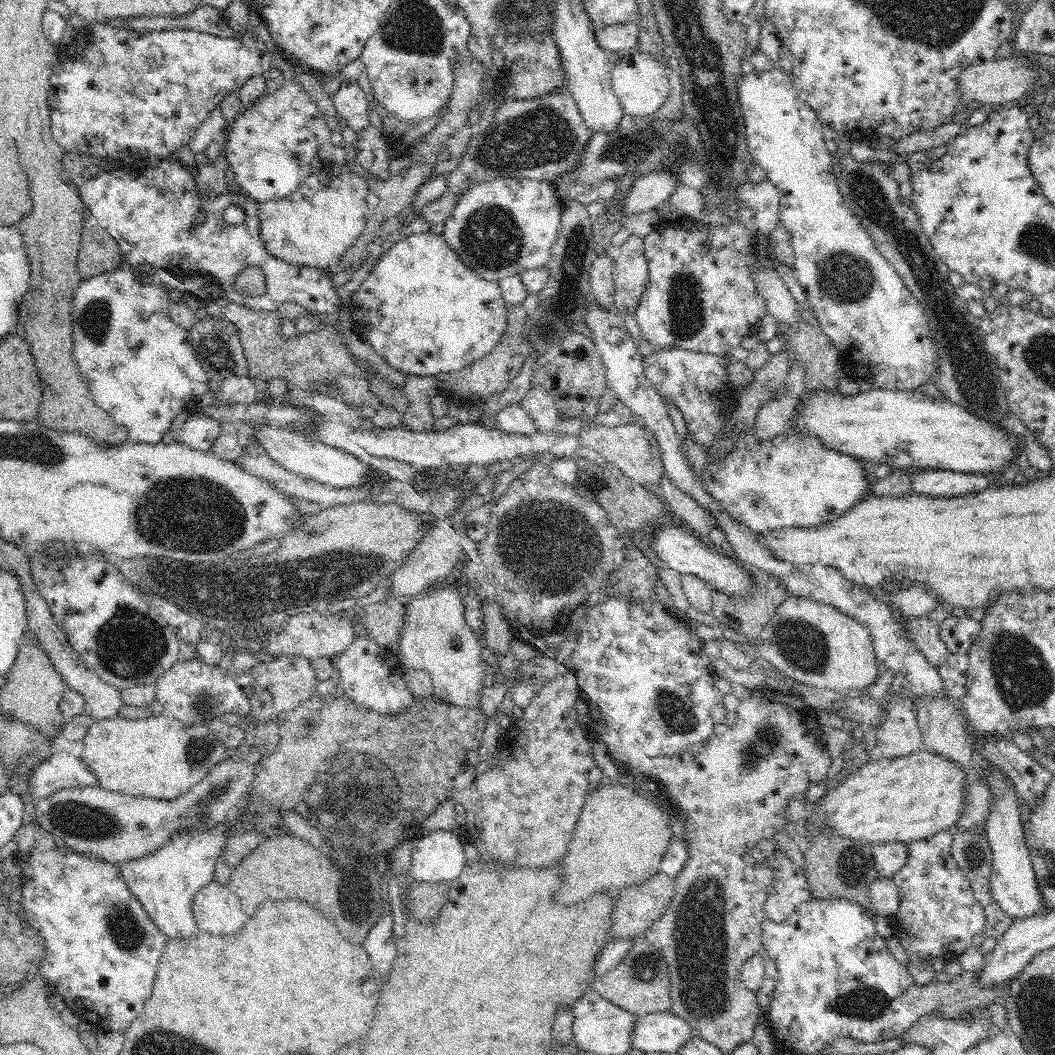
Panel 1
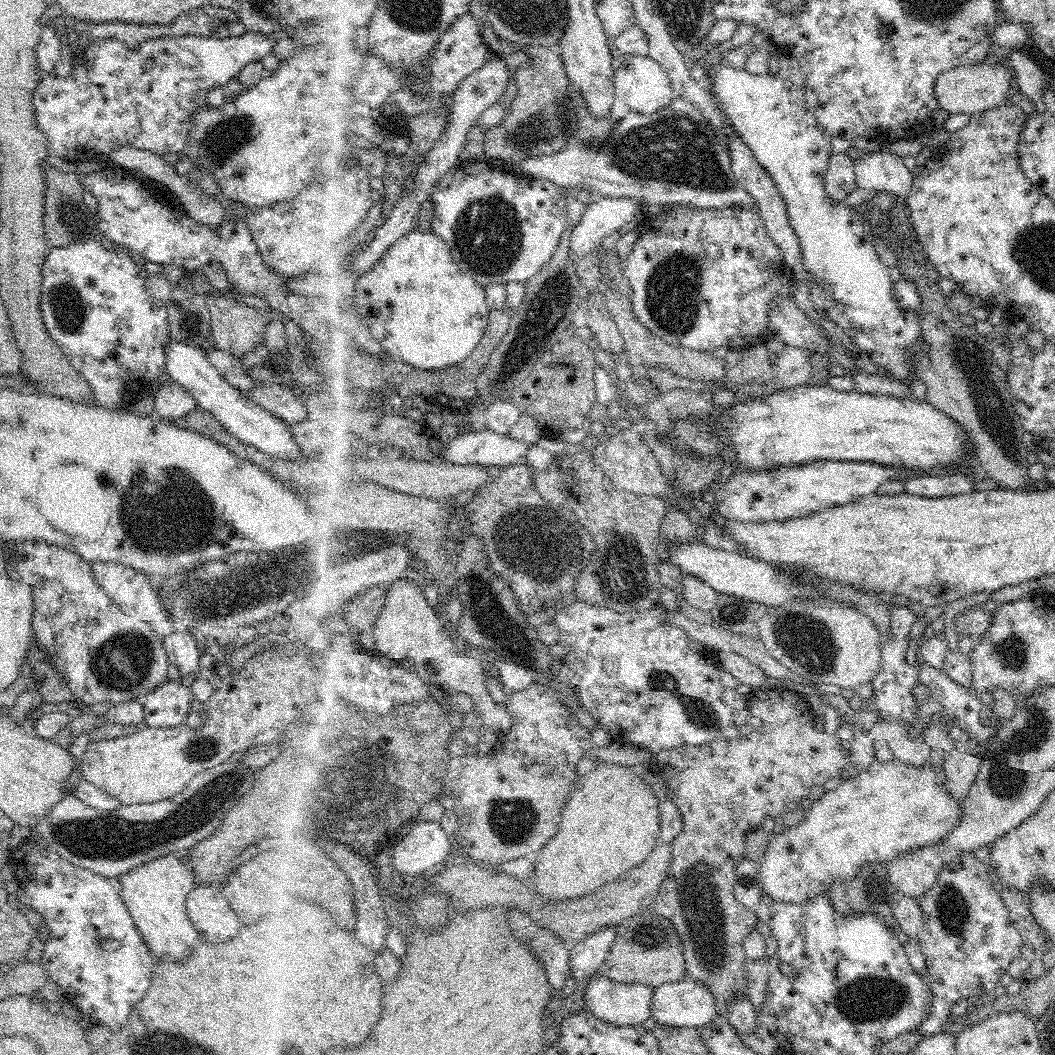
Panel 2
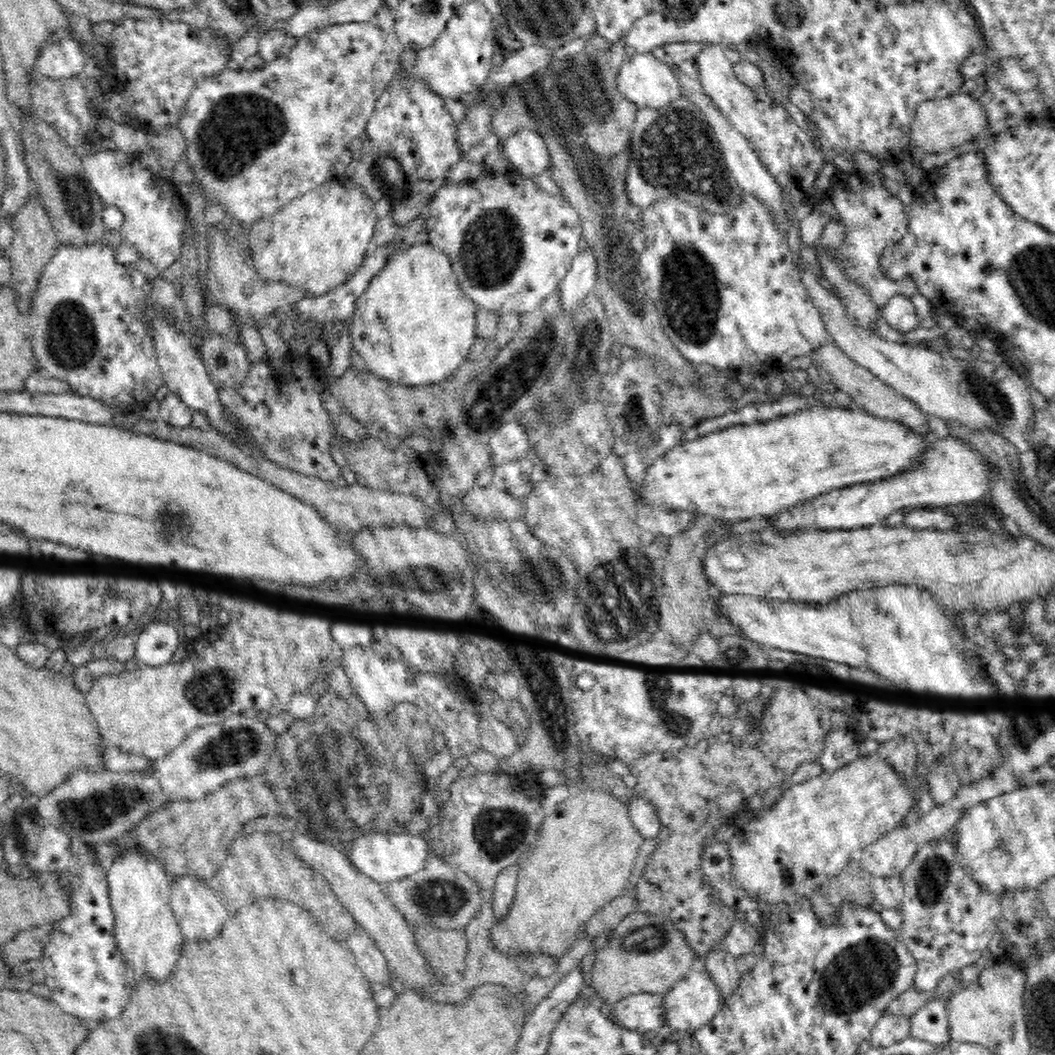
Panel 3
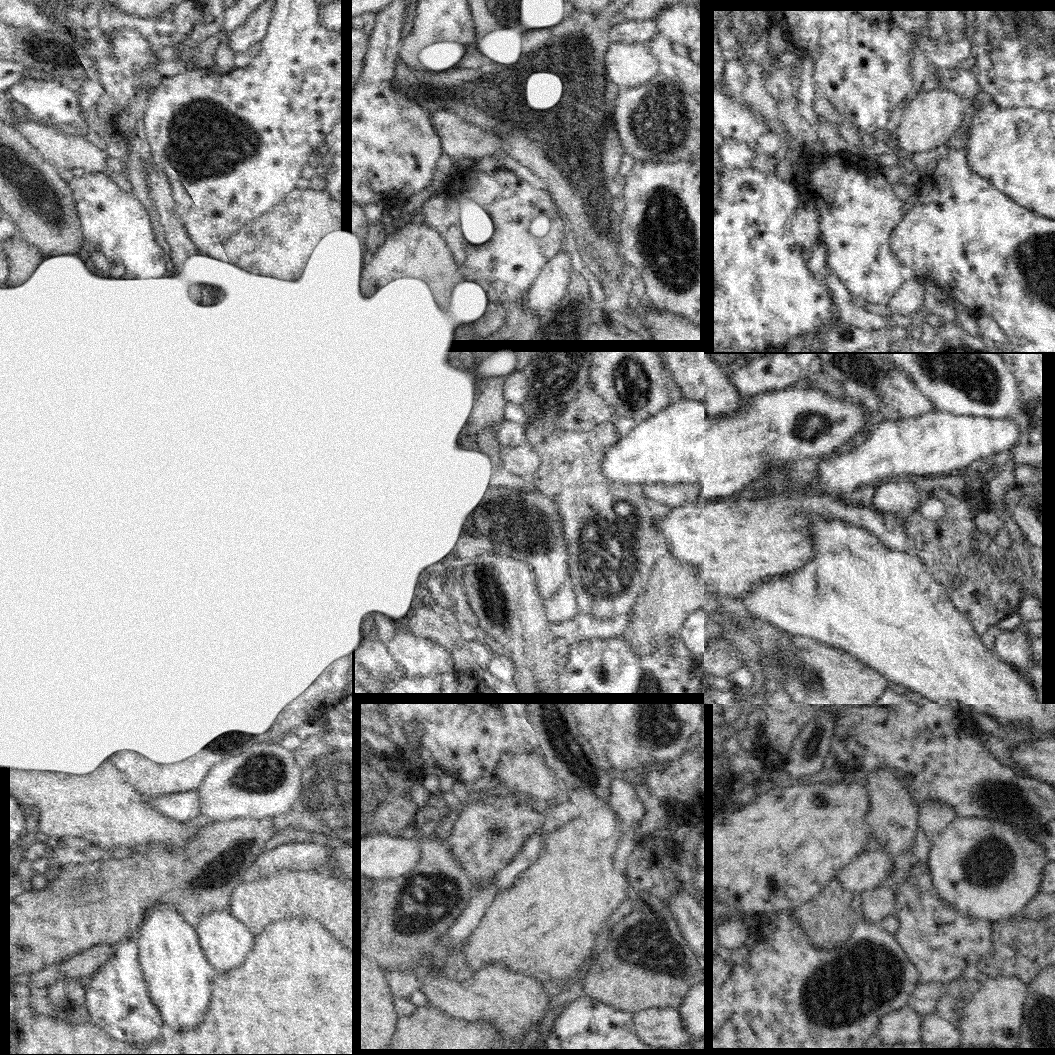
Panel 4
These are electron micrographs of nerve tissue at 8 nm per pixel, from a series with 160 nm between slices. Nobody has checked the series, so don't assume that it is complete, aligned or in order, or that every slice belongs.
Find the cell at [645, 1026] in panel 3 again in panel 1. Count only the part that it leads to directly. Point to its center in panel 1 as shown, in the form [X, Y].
[600, 1028]

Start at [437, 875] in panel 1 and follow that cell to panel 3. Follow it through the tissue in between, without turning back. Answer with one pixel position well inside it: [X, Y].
[386, 857]

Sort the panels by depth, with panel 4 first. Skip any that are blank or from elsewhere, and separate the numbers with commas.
4, 3, 2, 1

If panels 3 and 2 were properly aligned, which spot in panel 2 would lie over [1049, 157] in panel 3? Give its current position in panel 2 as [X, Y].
[1051, 129]

